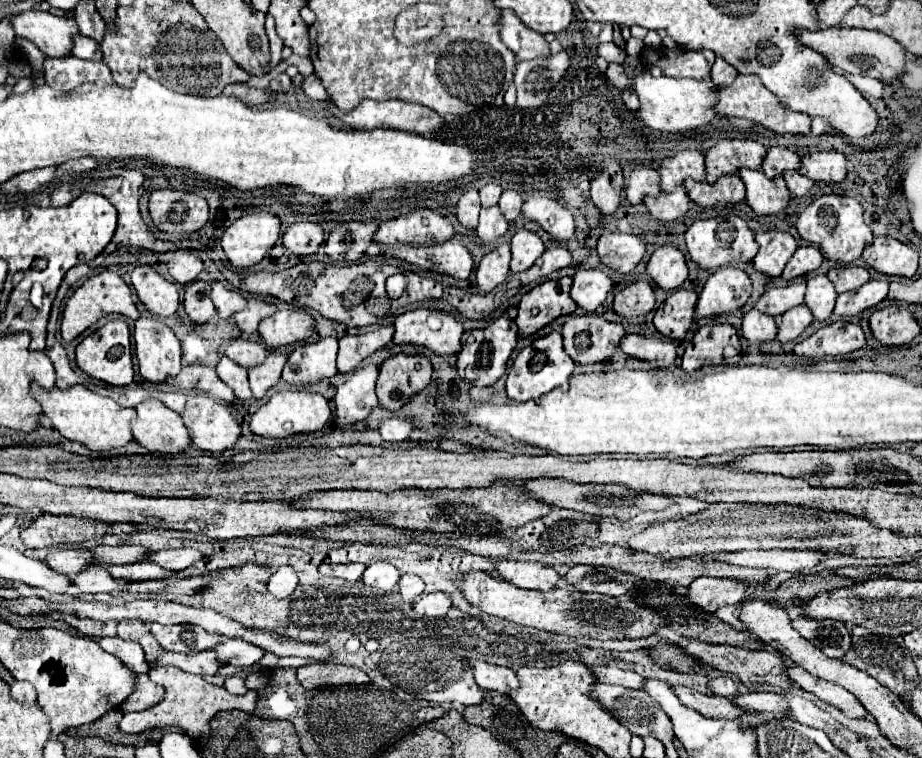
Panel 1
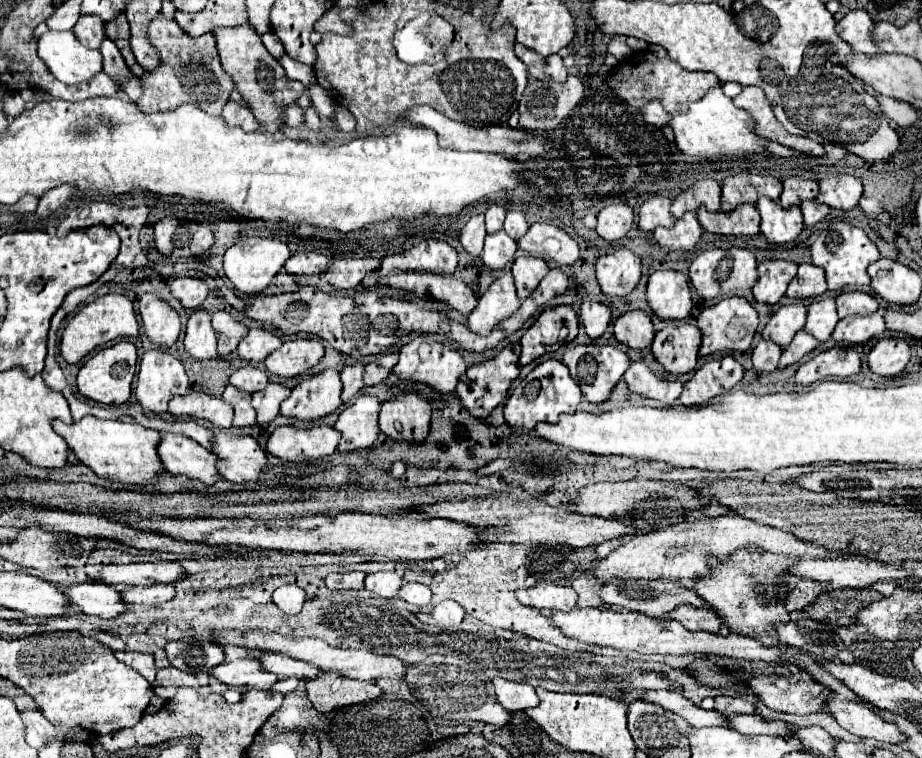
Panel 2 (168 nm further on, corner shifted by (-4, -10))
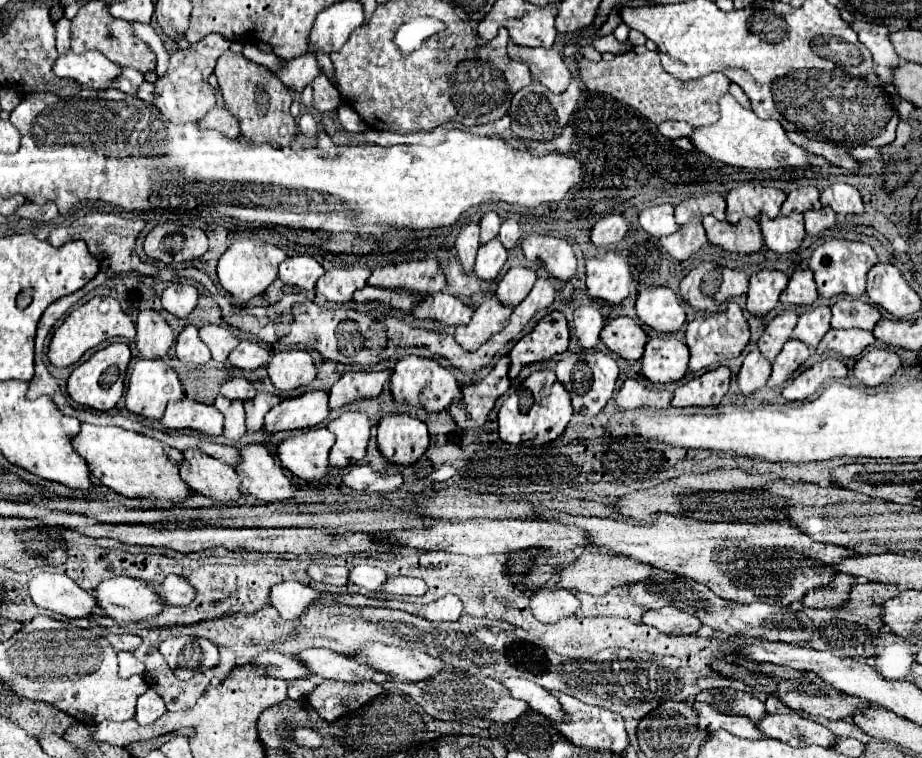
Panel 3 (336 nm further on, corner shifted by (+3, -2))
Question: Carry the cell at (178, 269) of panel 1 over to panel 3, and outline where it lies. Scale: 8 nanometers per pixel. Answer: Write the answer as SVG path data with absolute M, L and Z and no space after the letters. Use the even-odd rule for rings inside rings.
M170 284L162 292L162 308L176 318L188 318L188 314L196 308L196 300L198 292L192 284Z

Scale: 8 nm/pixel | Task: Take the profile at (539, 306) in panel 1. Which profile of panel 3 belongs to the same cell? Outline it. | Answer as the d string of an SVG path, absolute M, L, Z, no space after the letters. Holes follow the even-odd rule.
M550 312L546 314L536 328L516 342L510 356L510 380L518 378L520 370L534 362L546 362L556 354L568 350L568 322L564 314Z

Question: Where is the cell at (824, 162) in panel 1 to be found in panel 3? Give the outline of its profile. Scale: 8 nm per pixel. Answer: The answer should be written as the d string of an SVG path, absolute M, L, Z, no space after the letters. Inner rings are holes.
M836 182L828 186L820 196L822 206L830 206L836 214L862 214L864 204L860 192L854 186Z

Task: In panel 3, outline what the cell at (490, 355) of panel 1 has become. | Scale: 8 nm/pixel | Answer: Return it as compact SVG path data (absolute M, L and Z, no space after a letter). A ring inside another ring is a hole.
M502 356L484 380L462 388L462 400L450 408L450 416L462 430L476 430L488 420L496 400L510 388L508 368L508 356Z

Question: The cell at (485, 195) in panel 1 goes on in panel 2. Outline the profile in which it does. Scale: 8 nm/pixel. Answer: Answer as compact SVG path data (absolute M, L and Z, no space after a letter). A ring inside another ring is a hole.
M489 204L485 210L485 222L487 222L487 232L495 232L503 228L503 218L505 218L505 208L501 204Z

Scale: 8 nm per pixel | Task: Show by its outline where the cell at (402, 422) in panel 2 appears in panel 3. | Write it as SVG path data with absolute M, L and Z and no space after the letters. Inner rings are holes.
M386 414L378 424L378 450L396 466L412 466L428 450L428 428L408 414Z

